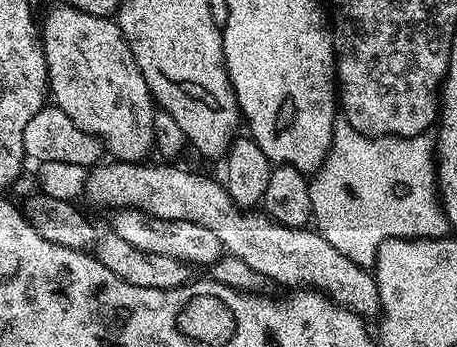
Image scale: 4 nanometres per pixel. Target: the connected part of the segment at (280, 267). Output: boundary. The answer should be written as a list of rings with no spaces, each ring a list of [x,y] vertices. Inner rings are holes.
[[[114,160],[113,165],[98,164],[87,175],[87,198],[93,205],[102,205],[108,211],[120,209],[139,209],[149,217],[158,217],[163,220],[190,220],[200,227],[207,227],[209,231],[219,239],[222,250],[228,256],[243,259],[251,271],[263,275],[266,282],[278,281],[281,285],[290,285],[290,290],[296,291],[302,287],[316,289],[318,293],[324,293],[330,297],[336,305],[344,305],[353,313],[357,313],[363,319],[376,318],[381,312],[381,300],[379,299],[379,287],[376,276],[366,266],[351,263],[347,255],[335,251],[323,235],[312,228],[286,229],[278,225],[261,211],[241,209],[231,199],[231,195],[225,189],[220,180],[208,181],[205,177],[196,177],[193,173],[187,173],[173,163],[157,163],[161,165],[149,165],[150,163],[134,163],[132,161]]]

